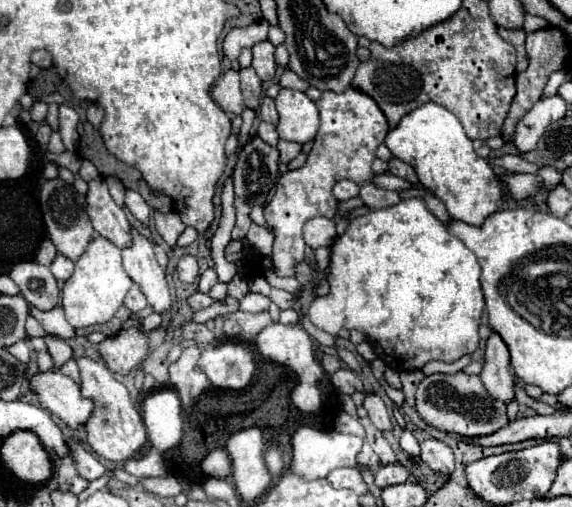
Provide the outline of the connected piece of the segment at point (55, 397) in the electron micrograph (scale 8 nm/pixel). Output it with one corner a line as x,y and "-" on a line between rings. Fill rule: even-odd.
58,371
34,375
30,387
38,393
40,403
70,427
82,427
92,413
92,401
84,399
80,387

